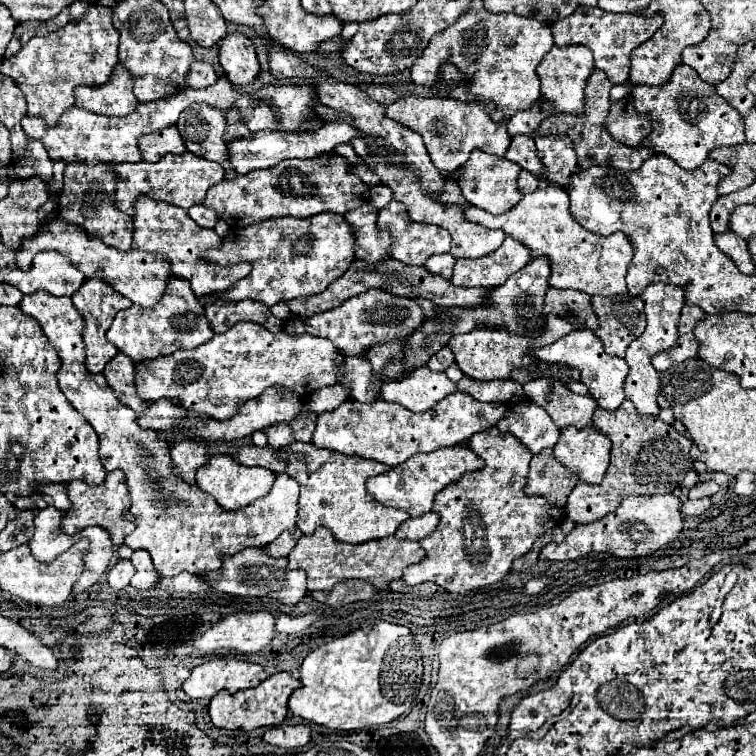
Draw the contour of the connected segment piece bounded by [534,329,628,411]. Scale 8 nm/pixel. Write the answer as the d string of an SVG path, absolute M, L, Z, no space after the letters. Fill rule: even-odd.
M576 329L570 335L554 341L552 345L544 345L534 349L534 357L544 363L560 363L568 367L578 367L580 381L588 387L590 395L598 401L598 405L606 411L616 411L624 401L624 379L628 375L628 365L620 357L606 355L600 339L590 329Z

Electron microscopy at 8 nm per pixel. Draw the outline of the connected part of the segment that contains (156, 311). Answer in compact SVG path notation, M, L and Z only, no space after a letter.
M172 277L168 281L166 293L154 307L150 309L130 307L120 311L106 333L106 339L114 343L124 355L128 355L134 363L152 359L152 357L172 355L176 349L196 349L198 345L210 341L212 337L214 337L214 331L210 329L210 323L204 315L204 307L200 305L200 299L190 289L190 283L180 277Z

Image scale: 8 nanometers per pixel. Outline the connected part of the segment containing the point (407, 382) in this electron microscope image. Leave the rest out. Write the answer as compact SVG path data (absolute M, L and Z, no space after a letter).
M422 367L410 373L410 377L394 383L384 383L382 399L388 403L404 405L414 413L422 413L454 391L456 385L446 377L446 373L436 373L428 367Z

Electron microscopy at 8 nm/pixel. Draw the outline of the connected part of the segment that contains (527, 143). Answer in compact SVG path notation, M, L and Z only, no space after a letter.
M516 135L516 137L512 137L512 143L510 143L510 147L508 147L506 157L508 157L512 163L520 165L522 169L526 169L526 171L530 171L530 173L534 173L534 175L538 175L538 173L544 169L544 167L540 165L540 159L536 157L534 139L528 137L528 135Z

